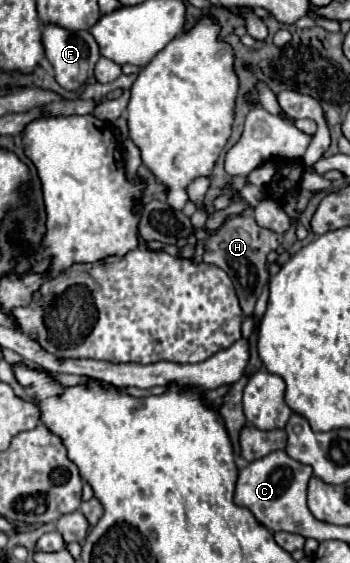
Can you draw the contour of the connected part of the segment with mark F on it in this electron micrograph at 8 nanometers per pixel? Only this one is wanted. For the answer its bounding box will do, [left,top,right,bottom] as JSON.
[42,24,98,90]

